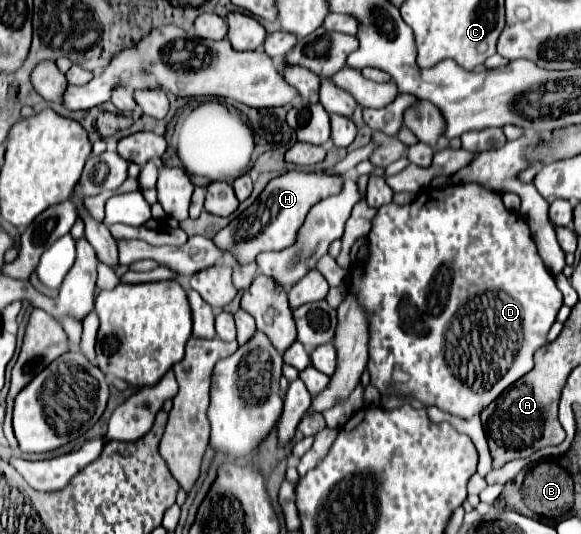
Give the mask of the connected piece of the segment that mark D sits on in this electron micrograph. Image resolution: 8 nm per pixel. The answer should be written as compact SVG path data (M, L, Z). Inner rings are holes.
M453 184L445 188L433 188L433 186L423 188L411 204L381 206L373 218L373 228L367 236L367 242L369 242L367 256L357 264L357 268L351 266L349 270L351 274L349 290L355 292L355 300L367 312L367 324L369 324L367 370L371 374L371 384L383 396L401 392L403 396L413 396L425 406L437 406L443 412L449 412L453 416L467 420L475 414L481 414L481 410L485 410L507 386L517 382L521 376L525 376L533 368L533 354L537 348L547 344L547 332L551 324L555 322L559 308L563 306L563 296L557 290L551 272L543 266L543 260L537 254L527 220L521 214L507 210L503 206L501 194L487 190L479 184Z

